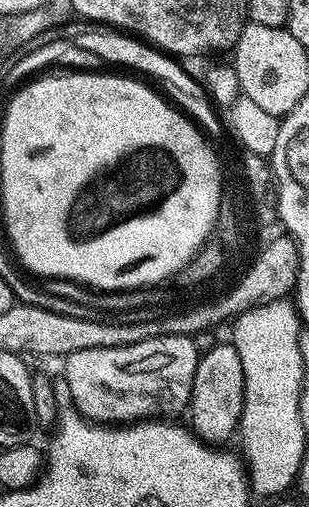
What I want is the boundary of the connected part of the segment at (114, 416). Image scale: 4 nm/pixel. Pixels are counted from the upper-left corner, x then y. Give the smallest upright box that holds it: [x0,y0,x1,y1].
[63,336,199,426]

